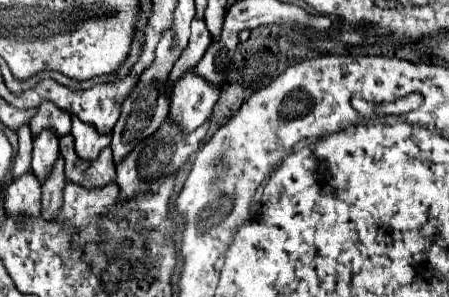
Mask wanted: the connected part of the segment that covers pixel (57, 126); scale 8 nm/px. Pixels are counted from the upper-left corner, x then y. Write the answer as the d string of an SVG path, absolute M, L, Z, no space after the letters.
M42 102L34 120L30 122L30 132L36 138L42 130L54 130L58 138L66 136L70 132L70 114L56 108L52 102Z

